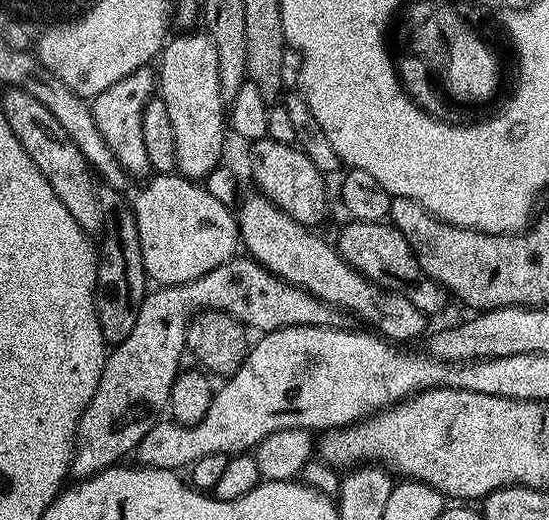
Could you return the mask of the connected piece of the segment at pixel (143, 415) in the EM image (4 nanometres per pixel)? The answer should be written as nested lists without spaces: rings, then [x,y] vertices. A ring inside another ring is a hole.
[[[241,254],[236,258],[215,266],[207,274],[189,280],[185,284],[171,284],[150,291],[141,304],[139,314],[135,318],[135,326],[131,334],[123,338],[123,342],[112,345],[105,357],[103,374],[99,378],[99,386],[87,406],[83,410],[83,418],[77,427],[77,443],[73,450],[71,472],[74,477],[88,478],[98,476],[105,468],[112,468],[125,455],[136,449],[139,441],[151,430],[151,426],[159,419],[157,411],[164,409],[169,403],[171,386],[178,372],[182,371],[181,352],[185,348],[185,331],[189,321],[199,312],[212,310],[231,314],[246,329],[257,331],[257,334],[274,332],[276,328],[294,328],[295,326],[337,326],[342,323],[343,316],[331,304],[324,304],[318,296],[311,295],[297,284],[288,284],[280,280],[273,272],[269,272],[248,255]]]

